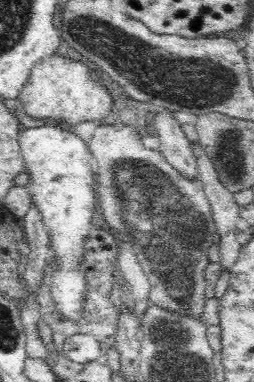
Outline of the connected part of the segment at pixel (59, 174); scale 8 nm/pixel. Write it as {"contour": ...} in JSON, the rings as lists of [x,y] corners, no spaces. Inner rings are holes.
{"contour":[[[59,122],[23,128],[19,131],[18,139],[27,172],[31,177],[26,188],[42,215],[42,221],[50,235],[51,248],[60,265],[52,277],[51,295],[57,309],[77,322],[84,309],[87,291],[85,274],[79,272],[79,261],[83,255],[83,237],[87,237],[93,230],[96,161],[88,145],[75,133],[59,127]]]}

